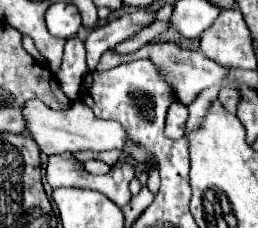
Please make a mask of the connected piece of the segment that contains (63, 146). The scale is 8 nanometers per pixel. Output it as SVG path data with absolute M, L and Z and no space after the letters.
M33 99L33 101L29 101L29 105L25 105L23 117L27 121L27 131L31 133L31 137L35 139L35 143L39 145L39 149L45 155L59 155L65 151L77 153L77 151L85 151L85 149L91 149L91 151L117 149L125 157L129 157L123 149L125 131L121 129L121 125L117 125L115 121L103 121L103 119L95 117L95 113L81 99L77 99L73 103L73 107L67 111L53 111L39 99Z

